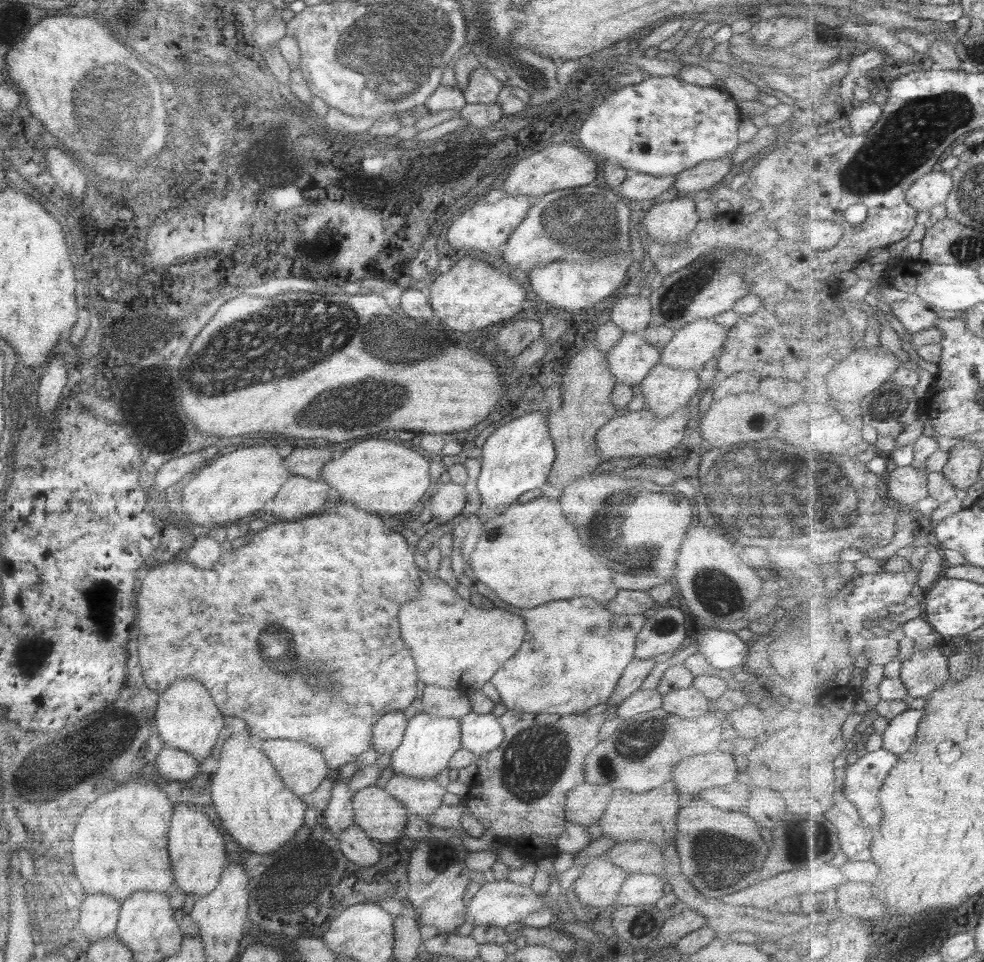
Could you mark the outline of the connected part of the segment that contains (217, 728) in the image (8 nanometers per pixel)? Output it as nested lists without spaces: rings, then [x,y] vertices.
[[[177,680],[161,693],[155,706],[155,736],[162,746],[189,754],[197,764],[210,756],[224,724],[223,716],[219,714],[219,710],[215,708],[207,690],[201,684],[193,680]]]

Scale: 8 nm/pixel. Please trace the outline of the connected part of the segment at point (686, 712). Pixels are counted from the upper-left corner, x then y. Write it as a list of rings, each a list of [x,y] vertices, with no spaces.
[[[690,685],[664,694],[660,707],[673,716],[701,716],[707,712],[709,701]]]

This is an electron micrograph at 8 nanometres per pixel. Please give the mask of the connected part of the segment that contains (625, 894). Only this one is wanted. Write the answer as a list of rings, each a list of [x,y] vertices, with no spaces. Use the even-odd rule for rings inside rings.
[[[631,874],[623,881],[615,900],[621,906],[629,906],[631,898],[637,896],[637,898],[641,898],[641,904],[651,905],[664,894],[661,891],[662,886],[663,880],[659,880],[657,876],[651,876],[651,874],[647,874],[647,876]]]

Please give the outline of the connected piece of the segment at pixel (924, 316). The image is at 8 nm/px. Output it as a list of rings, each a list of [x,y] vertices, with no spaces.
[[[917,299],[893,301],[891,303],[891,308],[894,316],[904,325],[904,329],[910,334],[923,332],[923,330],[927,330],[928,328],[935,326],[935,321],[939,319],[936,310],[926,306],[923,302],[920,302]]]

